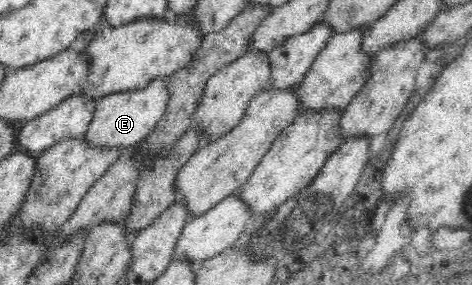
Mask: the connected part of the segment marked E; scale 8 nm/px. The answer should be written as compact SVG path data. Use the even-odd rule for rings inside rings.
M153 78L143 89L105 94L96 102L93 120L84 136L86 144L93 146L119 146L125 149L137 145L148 137L163 118L169 102L165 78Z

